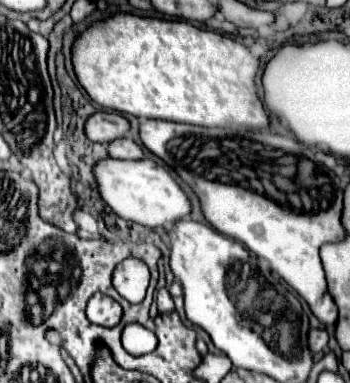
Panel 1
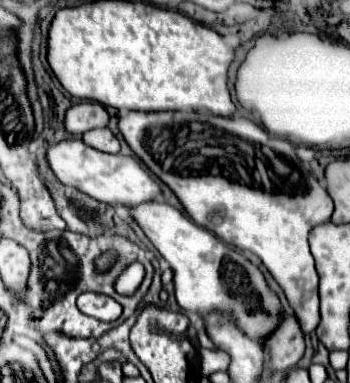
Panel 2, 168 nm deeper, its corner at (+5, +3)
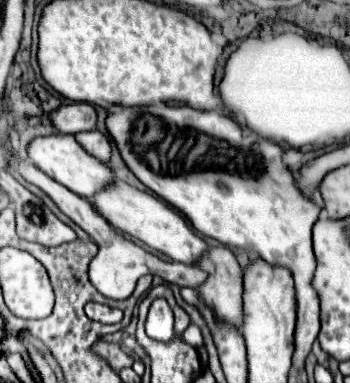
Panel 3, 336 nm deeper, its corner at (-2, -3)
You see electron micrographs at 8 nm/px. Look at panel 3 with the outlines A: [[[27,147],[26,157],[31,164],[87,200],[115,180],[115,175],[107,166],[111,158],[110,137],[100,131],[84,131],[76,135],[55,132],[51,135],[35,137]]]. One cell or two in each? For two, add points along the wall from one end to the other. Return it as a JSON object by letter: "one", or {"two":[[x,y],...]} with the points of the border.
{"A":{"two":[[74,135],[75,140],[87,152],[106,163]]}}

